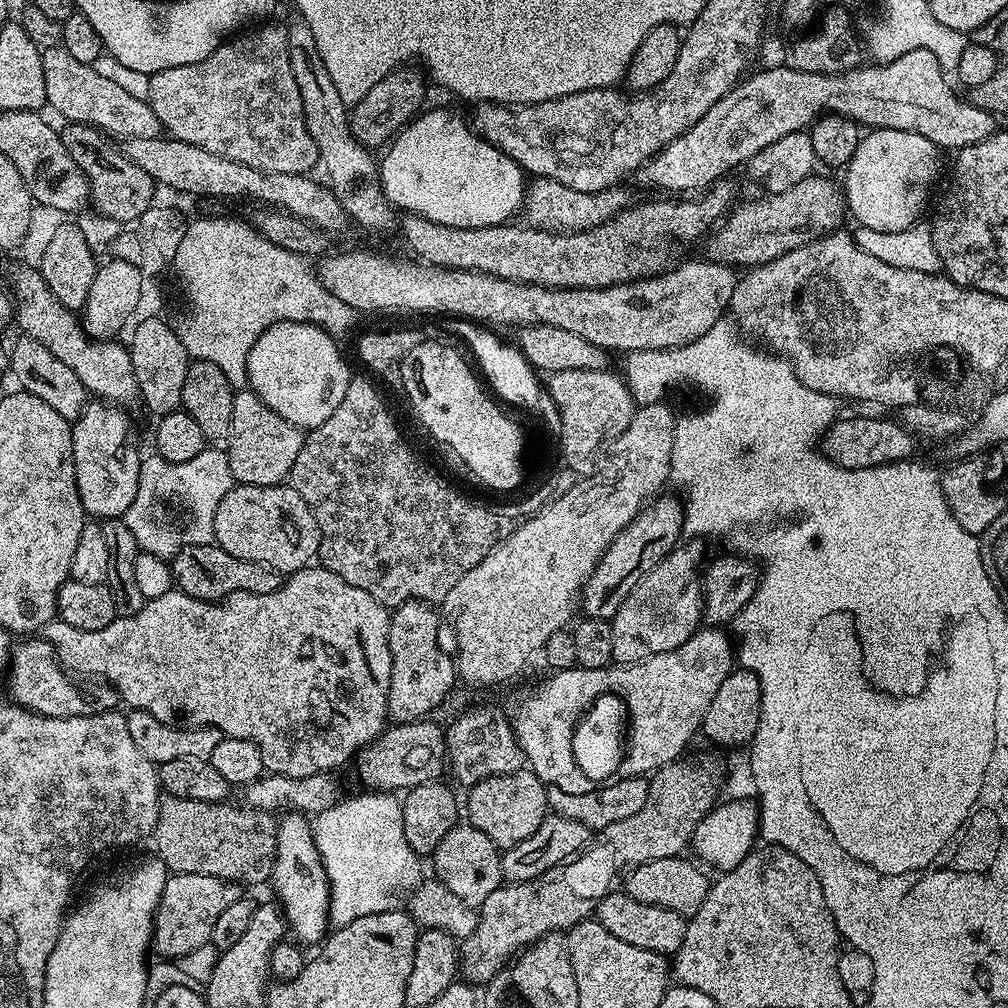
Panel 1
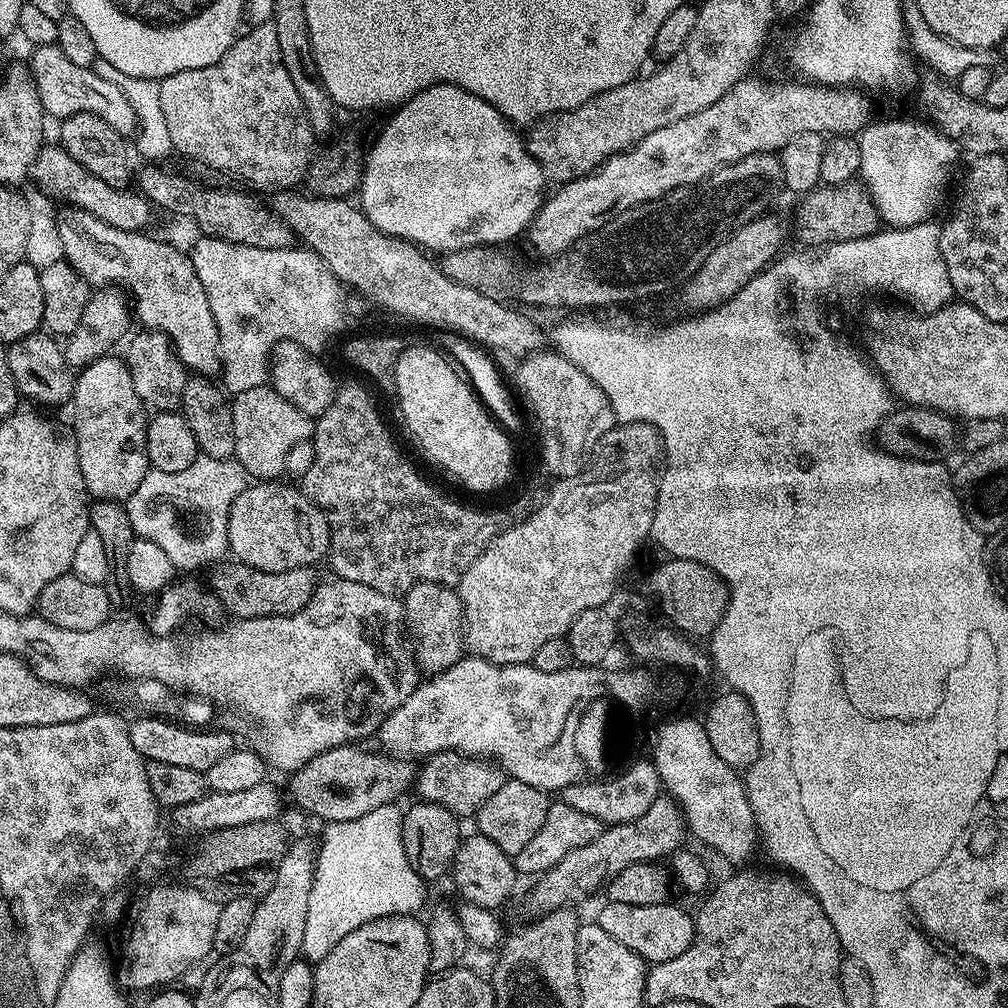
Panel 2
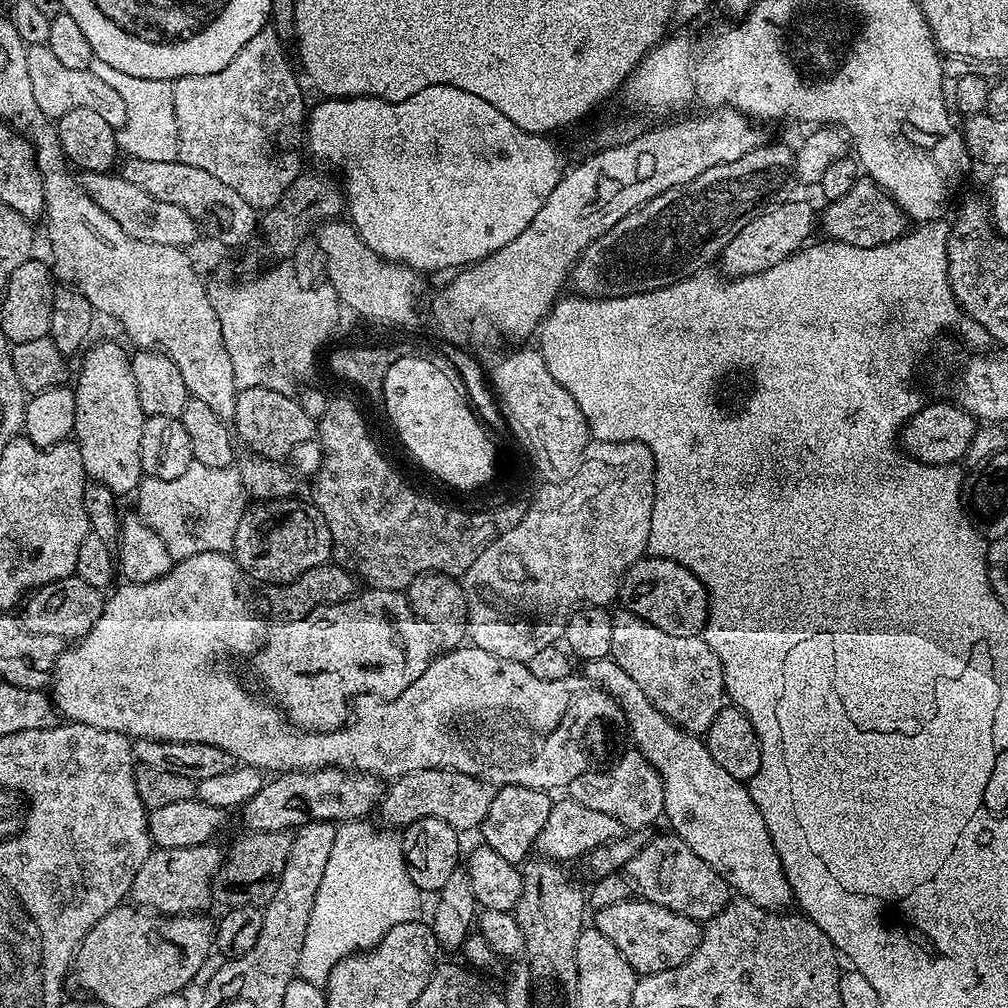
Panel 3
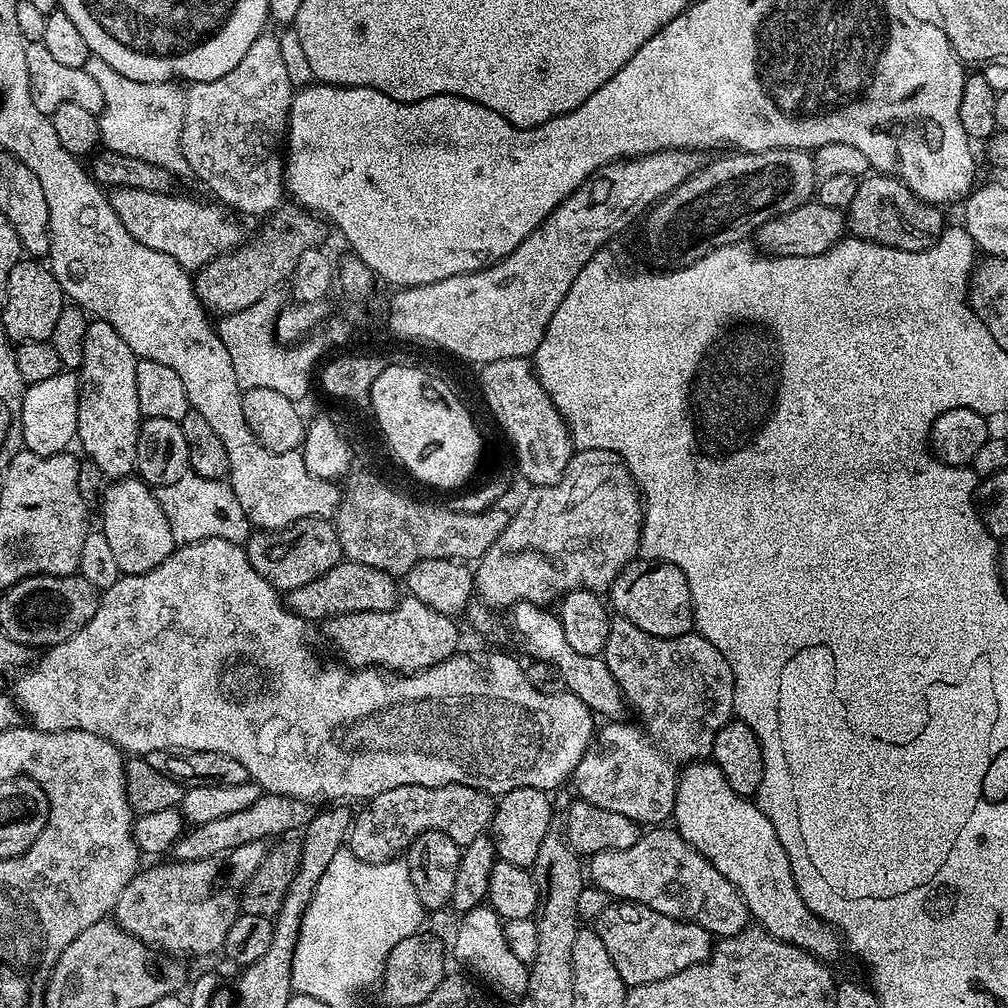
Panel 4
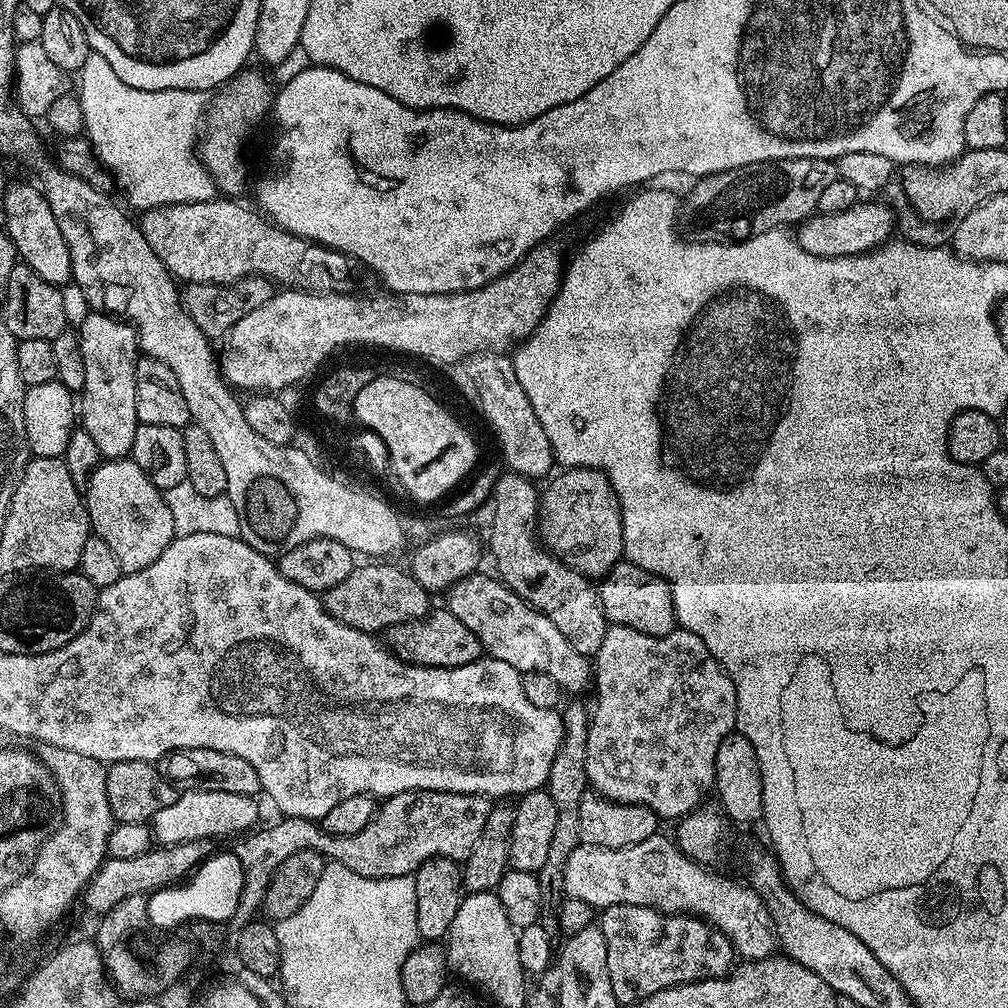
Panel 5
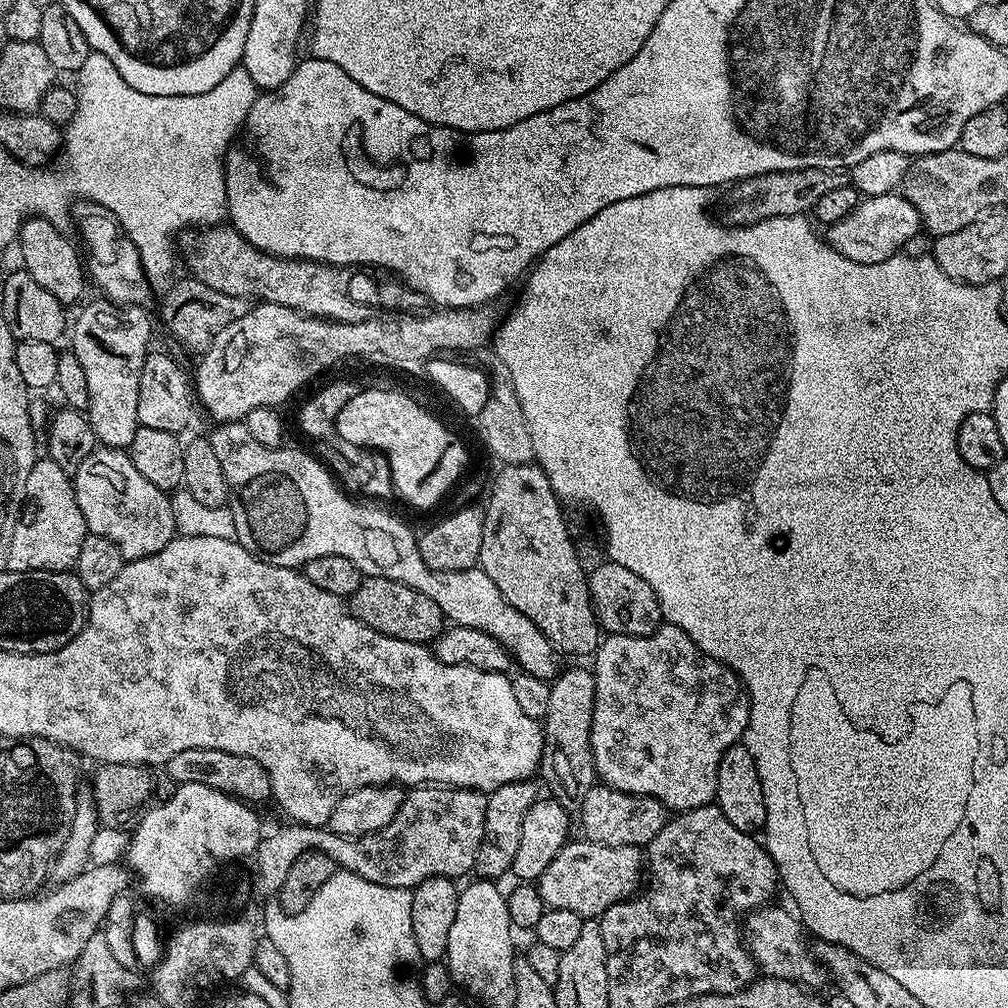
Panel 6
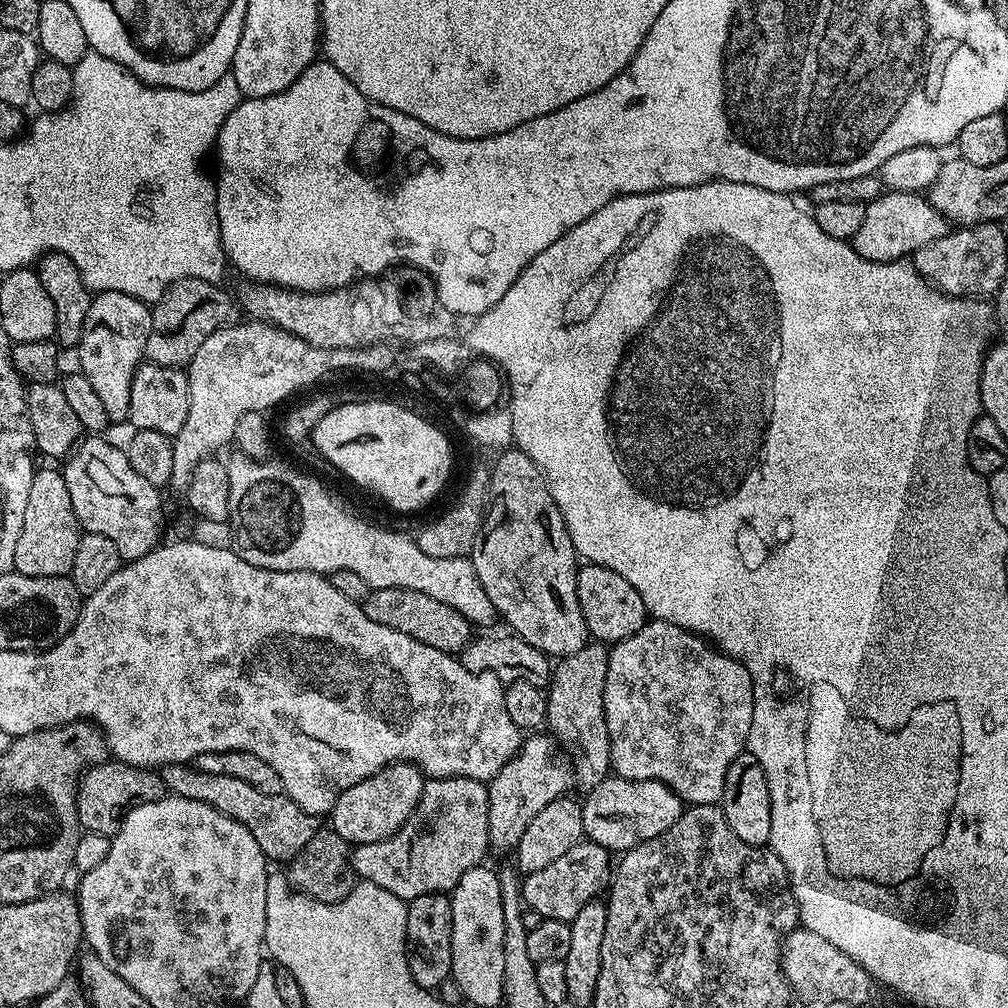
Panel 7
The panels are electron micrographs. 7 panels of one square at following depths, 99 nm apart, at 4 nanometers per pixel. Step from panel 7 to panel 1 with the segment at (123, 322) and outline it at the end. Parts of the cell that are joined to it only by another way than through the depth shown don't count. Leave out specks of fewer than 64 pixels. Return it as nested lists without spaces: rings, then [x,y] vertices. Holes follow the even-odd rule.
[[[99,398],[84,405],[84,413],[72,424],[74,478],[85,513],[97,521],[123,518],[138,494],[142,455],[132,437],[132,424],[123,407]]]

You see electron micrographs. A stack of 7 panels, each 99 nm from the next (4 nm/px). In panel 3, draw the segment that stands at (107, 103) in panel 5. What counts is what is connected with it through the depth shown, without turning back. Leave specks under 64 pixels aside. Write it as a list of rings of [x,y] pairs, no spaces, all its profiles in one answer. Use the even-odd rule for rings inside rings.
[[[93,59],[90,71],[102,78],[106,86],[118,90],[122,102],[126,102],[126,122],[116,134],[119,151],[125,157],[150,158],[150,162],[170,162],[179,157],[178,122],[174,118],[174,98],[169,81],[134,78],[134,74],[126,74],[97,59]]]

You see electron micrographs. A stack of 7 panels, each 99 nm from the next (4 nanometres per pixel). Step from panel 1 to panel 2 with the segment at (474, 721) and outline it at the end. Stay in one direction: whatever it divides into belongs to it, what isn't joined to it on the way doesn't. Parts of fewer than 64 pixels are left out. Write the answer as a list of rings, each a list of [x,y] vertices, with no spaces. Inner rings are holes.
[[[433,752],[419,765],[414,781],[414,792],[421,801],[440,804],[449,808],[458,818],[475,817],[486,798],[491,798],[510,778],[496,762],[478,756],[466,756],[462,752]]]

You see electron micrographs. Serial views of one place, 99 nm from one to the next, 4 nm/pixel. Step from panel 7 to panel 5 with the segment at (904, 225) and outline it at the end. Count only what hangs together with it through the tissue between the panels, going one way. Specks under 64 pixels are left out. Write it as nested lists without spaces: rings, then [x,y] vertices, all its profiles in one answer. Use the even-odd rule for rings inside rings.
[[[857,202],[854,206],[850,206],[850,210],[813,214],[799,225],[795,233],[796,241],[802,246],[802,250],[826,258],[861,256],[863,252],[870,252],[873,248],[880,247],[881,244],[889,243],[894,236],[892,209],[887,203],[879,203]]]

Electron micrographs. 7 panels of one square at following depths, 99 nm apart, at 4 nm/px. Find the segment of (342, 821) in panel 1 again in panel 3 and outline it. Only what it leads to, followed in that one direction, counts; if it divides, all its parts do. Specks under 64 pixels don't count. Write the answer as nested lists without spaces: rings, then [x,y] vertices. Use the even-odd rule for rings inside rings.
[[[367,819],[349,820],[336,829],[334,846],[326,861],[326,874],[322,874],[322,886],[318,886],[318,898],[314,898],[314,910],[310,910],[310,926],[306,926],[306,938],[302,942],[302,954],[298,969],[299,979],[311,984],[327,985],[328,975],[340,960],[357,952],[371,950],[388,931],[402,922],[417,919],[422,893],[408,873],[404,861],[404,845],[395,831],[376,832]]]

